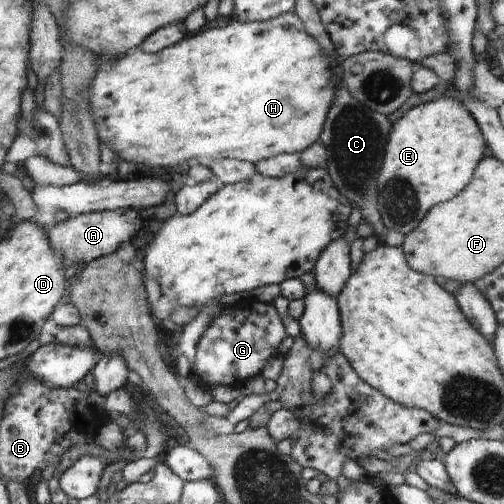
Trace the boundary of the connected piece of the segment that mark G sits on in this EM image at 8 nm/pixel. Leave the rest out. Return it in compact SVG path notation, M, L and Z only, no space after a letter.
M270 302L270 318L260 312L252 312L246 306L226 305L219 316L212 320L205 329L202 337L198 340L194 366L194 376L202 386L208 384L219 384L234 386L236 380L244 380L250 376L256 376L262 372L266 360L274 354L276 346L284 340L284 324Z

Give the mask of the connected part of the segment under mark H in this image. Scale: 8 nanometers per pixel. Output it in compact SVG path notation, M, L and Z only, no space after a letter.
M289 11L285 15L276 16L275 19L260 22L243 22L234 17L228 26L218 27L209 25L202 31L193 35L186 35L180 43L166 48L158 53L148 53L140 48L121 56L112 58L110 62L102 64L94 74L94 80L88 88L88 108L95 120L96 134L100 143L114 148L124 160L134 164L148 164L158 168L174 168L182 162L188 162L190 158L208 158L208 160L222 160L224 158L237 159L249 164L262 163L284 153L300 153L306 151L312 144L319 141L324 124L336 92L336 82L340 80L334 76L334 70L330 68L330 58L323 53L319 42L304 30L303 22L294 13Z

